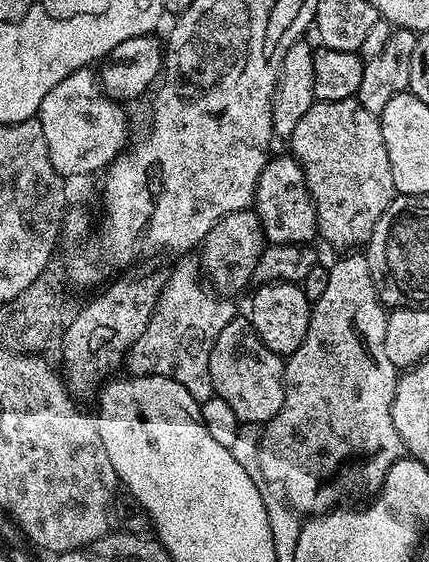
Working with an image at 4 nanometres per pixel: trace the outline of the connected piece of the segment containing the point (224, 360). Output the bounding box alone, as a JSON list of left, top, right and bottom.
[210,317,284,424]

